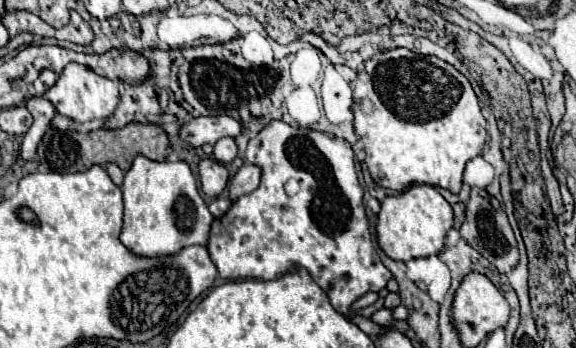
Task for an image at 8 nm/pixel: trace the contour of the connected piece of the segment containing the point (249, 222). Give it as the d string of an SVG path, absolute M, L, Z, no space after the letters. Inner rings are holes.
M274 120L274 122L270 122L262 132L258 132L258 134L248 142L248 154L246 154L246 156L248 156L248 162L260 166L260 170L262 170L260 186L258 186L254 192L250 192L250 194L246 194L246 196L240 196L240 198L230 206L230 210L228 210L224 216L220 216L220 218L216 218L216 220L212 222L210 238L208 238L208 244L206 244L208 254L210 254L212 262L216 264L218 274L220 274L222 278L232 278L232 280L236 280L236 278L272 280L272 278L278 278L280 274L288 272L294 264L298 264L298 266L302 266L302 268L308 270L308 274L312 276L312 280L328 294L330 304L334 306L334 310L340 312L340 314L344 314L344 316L348 316L350 304L352 304L356 298L360 298L360 296L366 294L366 292L380 292L380 290L386 286L386 282L392 278L392 274L390 274L390 270L380 262L380 258L378 258L378 254L374 252L374 246L372 246L372 242L370 242L370 236L368 236L368 234L370 234L370 230L368 230L368 218L366 218L366 210L364 210L364 206L362 206L362 186L360 186L360 182L358 182L358 176L356 176L354 152L352 152L350 144L348 144L346 140L340 140L340 138L336 138L336 136L332 136L332 134L322 134L322 132L316 132L316 130L294 128L294 126L290 126L290 124L282 122L282 120ZM292 182L294 182L294 190L290 192L288 186L290 186Z

